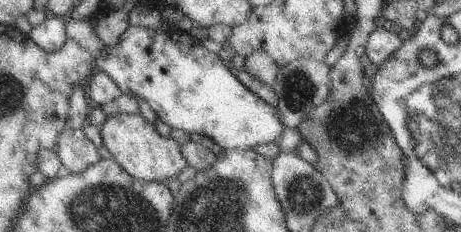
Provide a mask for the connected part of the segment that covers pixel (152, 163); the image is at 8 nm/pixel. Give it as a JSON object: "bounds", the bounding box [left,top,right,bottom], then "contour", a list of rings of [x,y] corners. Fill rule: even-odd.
{"bounds":[99,114,188,182],"contour":[[[113,114],[99,127],[103,145],[107,147],[118,164],[130,175],[143,182],[161,182],[169,177],[178,177],[188,166],[180,145],[166,138],[155,125],[139,114]]]}

